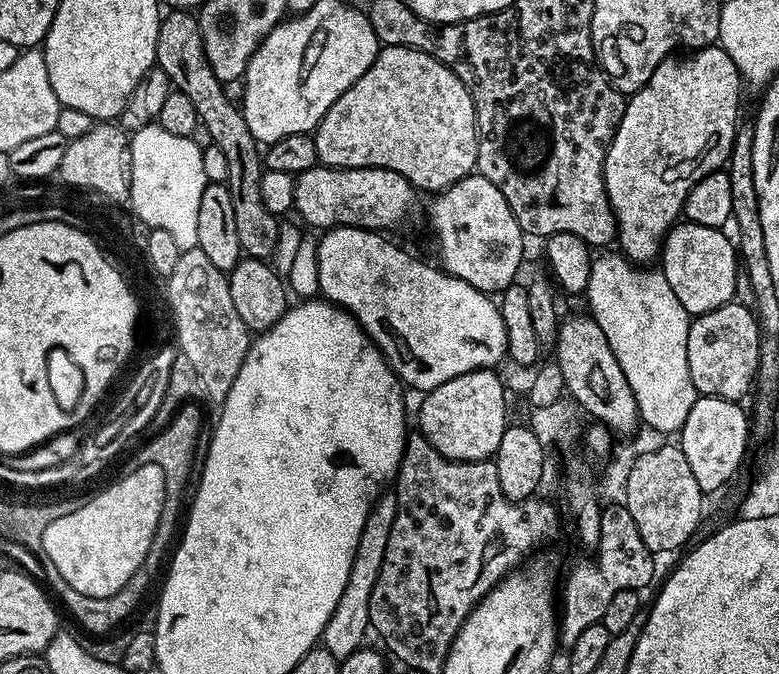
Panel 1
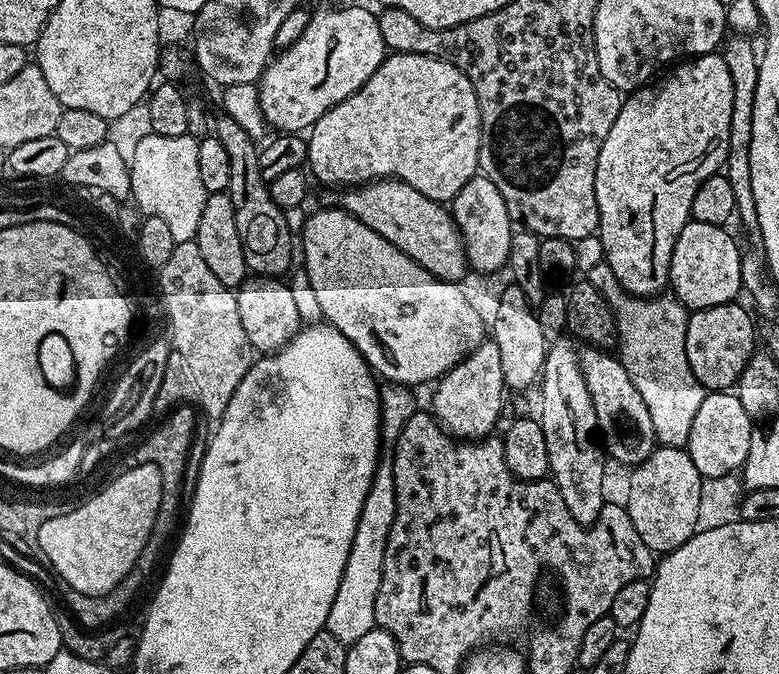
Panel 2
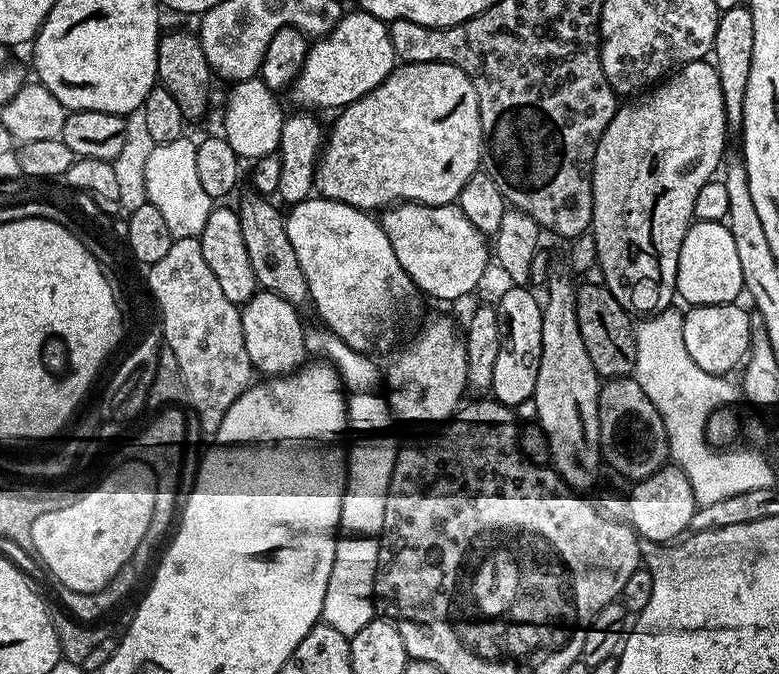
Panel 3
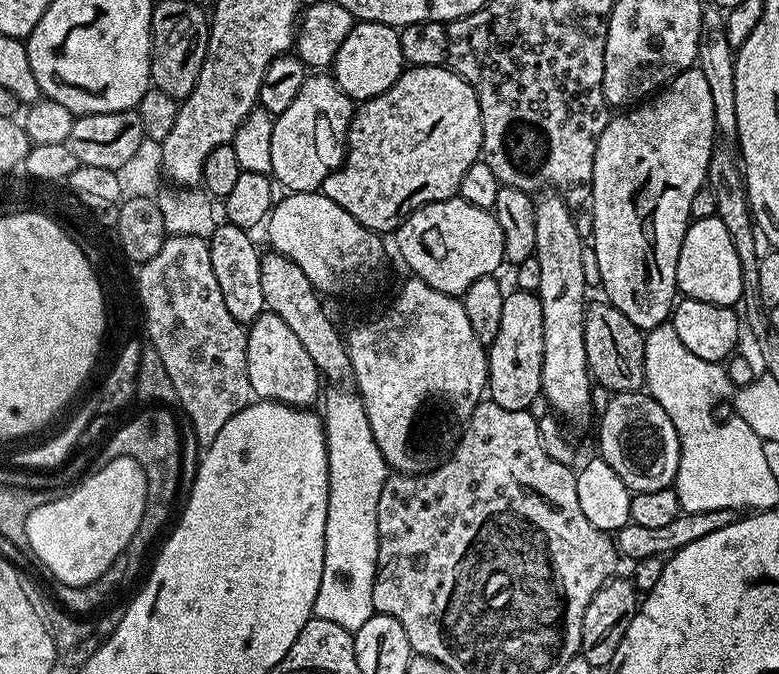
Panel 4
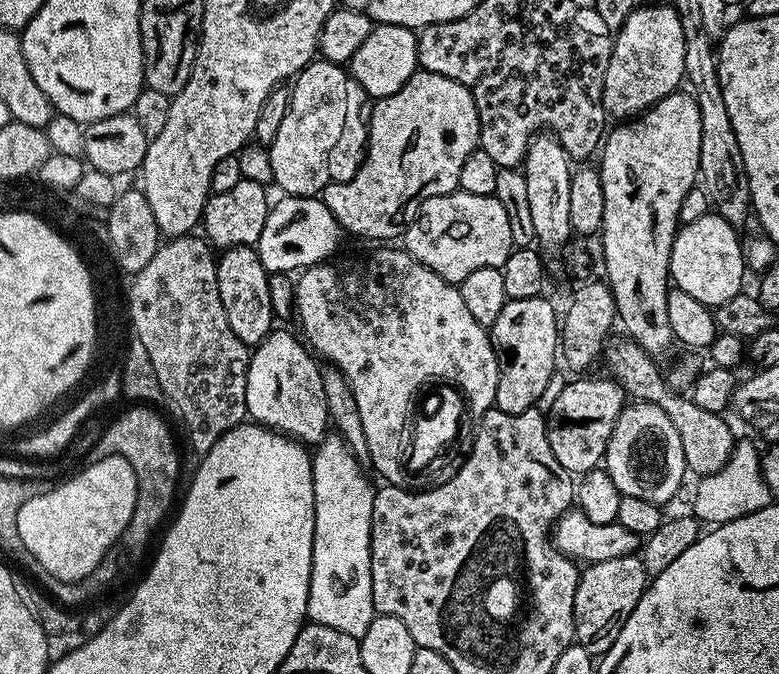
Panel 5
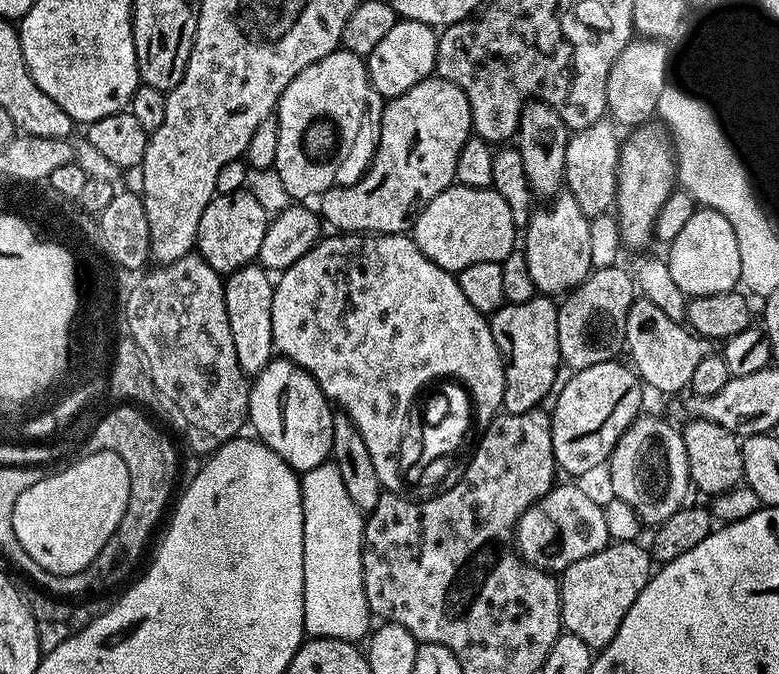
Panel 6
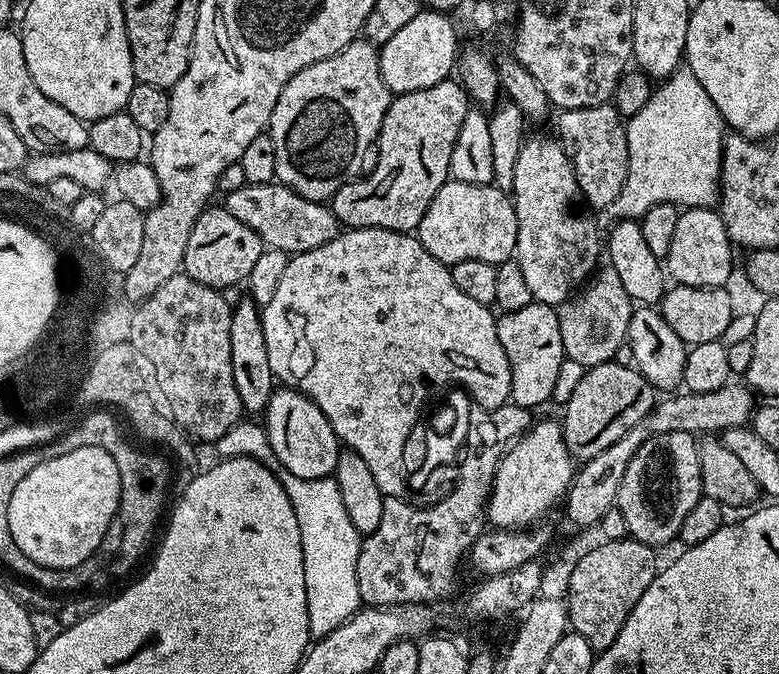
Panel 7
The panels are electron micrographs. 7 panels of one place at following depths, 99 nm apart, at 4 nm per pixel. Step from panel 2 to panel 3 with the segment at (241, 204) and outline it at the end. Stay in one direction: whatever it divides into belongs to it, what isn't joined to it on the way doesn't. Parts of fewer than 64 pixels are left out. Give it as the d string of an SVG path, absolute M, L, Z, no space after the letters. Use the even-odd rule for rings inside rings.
M252 194L249 200L238 204L242 238L246 241L246 254L250 254L250 266L254 266L254 278L263 291L278 294L278 298L286 298L286 302L297 306L307 305L306 274L302 274L298 254L294 254L294 246L290 246L290 238L286 238L284 216L272 202L259 194Z

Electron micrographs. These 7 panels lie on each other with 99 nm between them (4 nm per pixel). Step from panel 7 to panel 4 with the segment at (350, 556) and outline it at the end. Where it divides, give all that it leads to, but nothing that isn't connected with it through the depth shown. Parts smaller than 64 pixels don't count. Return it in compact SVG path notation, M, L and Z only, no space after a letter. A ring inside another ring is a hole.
M332 386L322 396L328 447L328 509L322 586L318 586L318 598L312 610L318 618L338 622L338 626L354 634L374 614L372 587L378 562L376 511L378 494L386 486L390 469L382 458L382 450L378 450L378 442L374 442L374 430L359 391L349 388Z

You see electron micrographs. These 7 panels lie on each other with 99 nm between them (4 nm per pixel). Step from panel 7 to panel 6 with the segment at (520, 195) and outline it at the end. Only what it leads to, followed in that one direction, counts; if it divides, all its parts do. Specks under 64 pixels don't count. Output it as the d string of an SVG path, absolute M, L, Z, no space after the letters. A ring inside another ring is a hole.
M567 190L561 191L547 206L549 208L537 207L528 220L527 228L523 229L522 253L535 291L549 298L556 298L579 287L593 271L590 256L590 220Z

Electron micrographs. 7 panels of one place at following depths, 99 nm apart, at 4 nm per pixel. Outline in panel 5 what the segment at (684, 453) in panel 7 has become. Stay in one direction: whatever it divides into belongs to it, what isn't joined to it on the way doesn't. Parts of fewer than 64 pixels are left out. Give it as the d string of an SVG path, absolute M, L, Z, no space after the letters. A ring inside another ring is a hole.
M625 403L618 414L618 422L614 422L602 464L621 496L646 498L646 502L661 506L675 498L686 477L678 430L674 430L674 422L670 422L666 410L653 404Z

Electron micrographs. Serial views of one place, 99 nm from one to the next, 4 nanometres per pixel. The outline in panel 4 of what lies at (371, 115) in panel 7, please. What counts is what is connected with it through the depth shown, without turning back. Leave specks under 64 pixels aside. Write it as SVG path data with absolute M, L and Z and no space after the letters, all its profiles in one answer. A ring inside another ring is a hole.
M310 74L298 90L298 98L282 114L273 119L271 135L271 175L289 193L315 192L328 176L330 165L324 157L323 136L343 137L352 121L354 101L328 74Z

